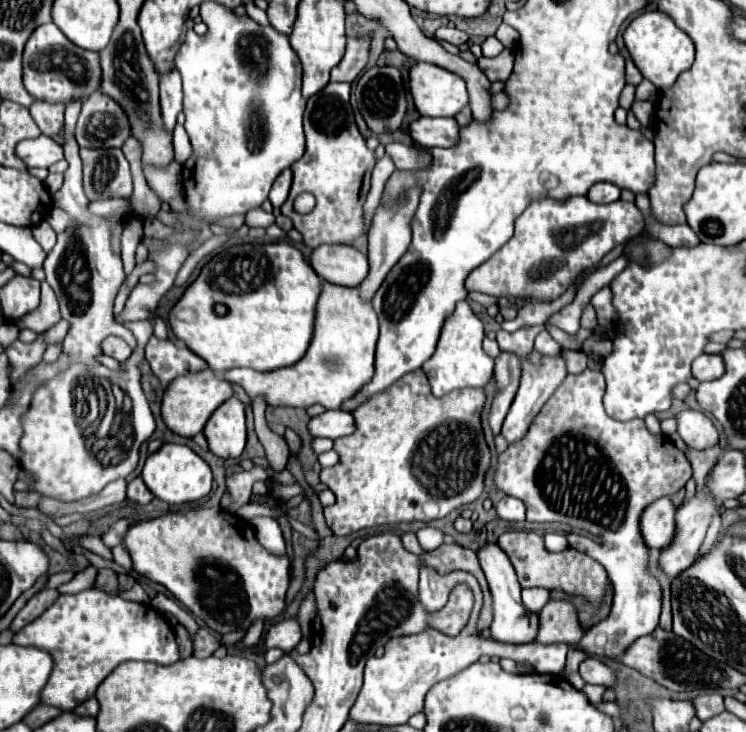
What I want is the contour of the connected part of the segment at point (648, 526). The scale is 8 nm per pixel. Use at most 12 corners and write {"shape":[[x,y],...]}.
{"shape":[[670,498],[642,512],[642,540],[664,548],[674,538]]}

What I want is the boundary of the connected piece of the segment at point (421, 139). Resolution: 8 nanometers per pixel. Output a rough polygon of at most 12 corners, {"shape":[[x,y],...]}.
{"shape":[[418,118],[408,132],[424,148],[458,142],[454,118]]}

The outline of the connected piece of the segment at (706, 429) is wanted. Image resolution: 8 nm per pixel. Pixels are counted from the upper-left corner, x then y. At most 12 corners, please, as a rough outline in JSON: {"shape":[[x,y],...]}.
{"shape":[[698,410],[676,416],[680,438],[694,450],[718,444],[718,430]]}

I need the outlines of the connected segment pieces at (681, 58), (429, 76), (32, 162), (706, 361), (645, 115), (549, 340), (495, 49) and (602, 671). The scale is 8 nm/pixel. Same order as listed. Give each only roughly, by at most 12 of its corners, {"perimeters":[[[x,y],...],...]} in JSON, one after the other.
{"perimeters":[[[664,12],[624,30],[632,62],[658,90],[694,62],[694,42]],[[416,62],[408,84],[420,116],[456,116],[464,80]],[[40,134],[22,140],[16,156],[28,168],[64,158],[58,142]],[[702,354],[692,364],[698,382],[724,374],[722,356]],[[632,102],[632,112],[642,126],[648,126],[654,116],[654,106]],[[540,332],[534,350],[558,354],[560,344],[548,332]],[[492,36],[482,42],[484,56],[498,56],[504,46]],[[592,656],[580,664],[580,676],[588,684],[612,688],[616,674]]]}

